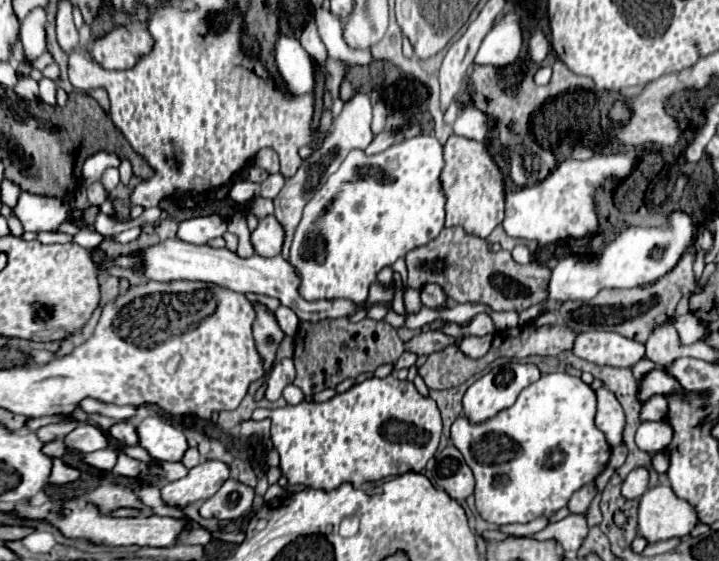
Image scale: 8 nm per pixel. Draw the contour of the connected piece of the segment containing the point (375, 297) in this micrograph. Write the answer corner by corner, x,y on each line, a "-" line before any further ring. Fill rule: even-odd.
373,284
371,290
369,290
369,300
363,308
367,306
373,306
373,304
389,304
393,300
393,286
391,288
383,288
381,284

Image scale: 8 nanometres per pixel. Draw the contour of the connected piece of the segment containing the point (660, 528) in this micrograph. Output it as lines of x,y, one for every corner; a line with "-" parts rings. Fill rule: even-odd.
659,484
649,488
639,498
637,532
647,540
647,544
683,538
695,528
697,522
699,520
691,504
677,498
671,486

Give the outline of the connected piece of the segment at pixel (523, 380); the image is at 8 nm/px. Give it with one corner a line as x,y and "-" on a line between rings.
509,362
501,368
493,368
491,372
487,372
485,376
481,376
479,380
475,380
467,392
463,394
463,416
471,422
471,424
479,424
485,422
489,418
493,418
497,412
509,408
515,404
519,392
523,388
527,388
529,384
533,384
535,380
539,380
539,368
535,364
519,364
519,362

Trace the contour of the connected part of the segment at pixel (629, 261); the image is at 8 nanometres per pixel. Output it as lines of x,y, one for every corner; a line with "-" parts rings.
675,210
667,216
663,226
629,226
621,230
615,240
611,240
601,256
595,260
579,260
575,256
559,260
559,264
551,272
549,280
549,300
565,302
565,300
591,300
603,288
633,288
647,286
665,276
681,258
685,250
695,244
697,222
693,214

